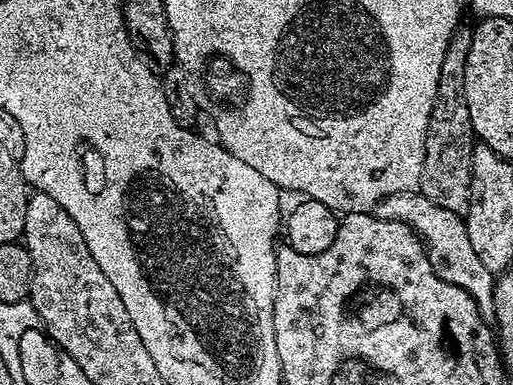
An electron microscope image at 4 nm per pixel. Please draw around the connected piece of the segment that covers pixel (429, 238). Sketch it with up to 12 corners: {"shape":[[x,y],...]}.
{"shape":[[417,191],[372,212],[418,233],[432,270],[479,309],[493,305],[495,273],[480,262],[463,217]]}

